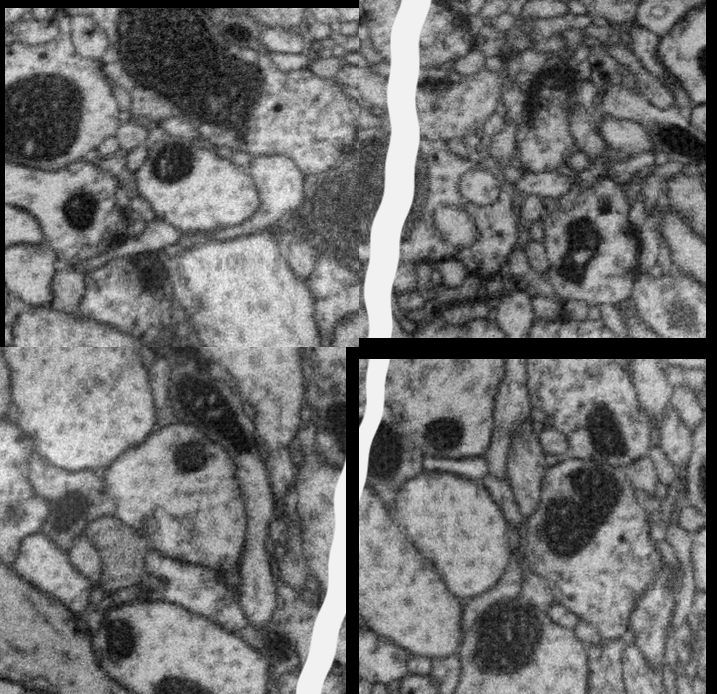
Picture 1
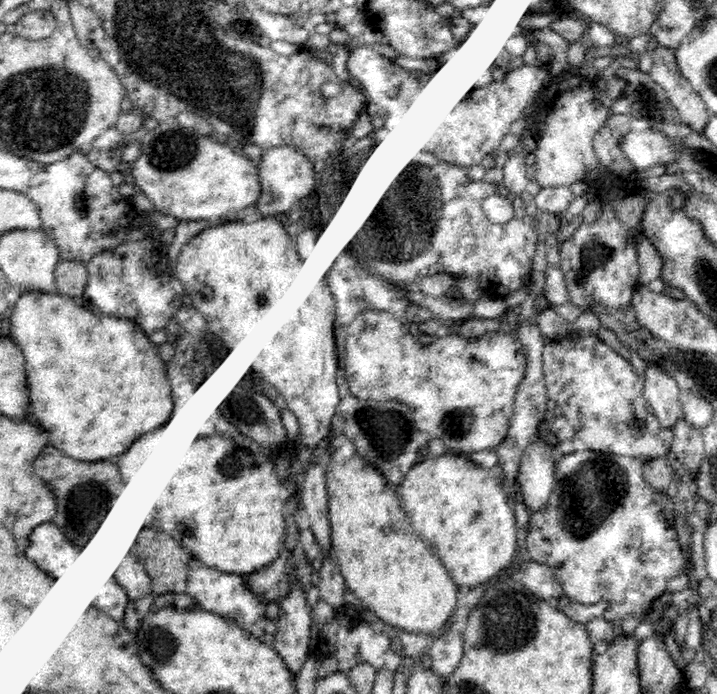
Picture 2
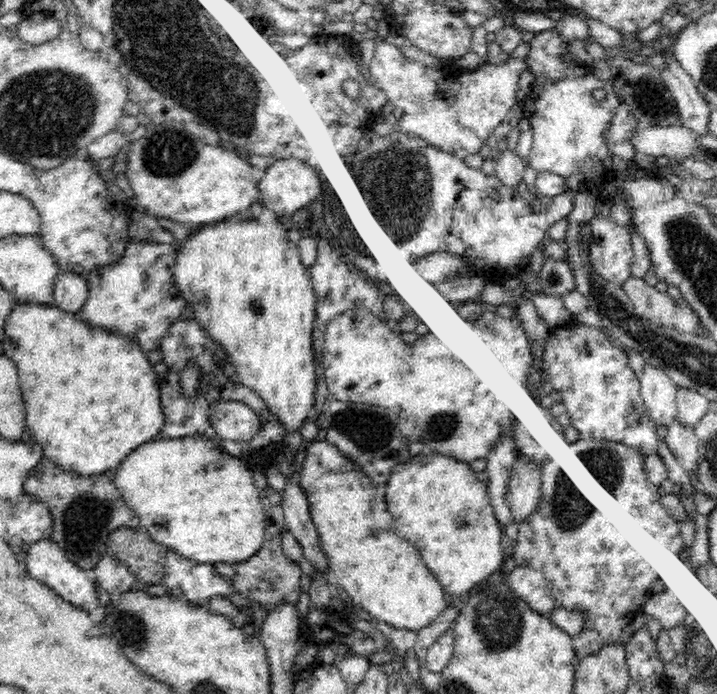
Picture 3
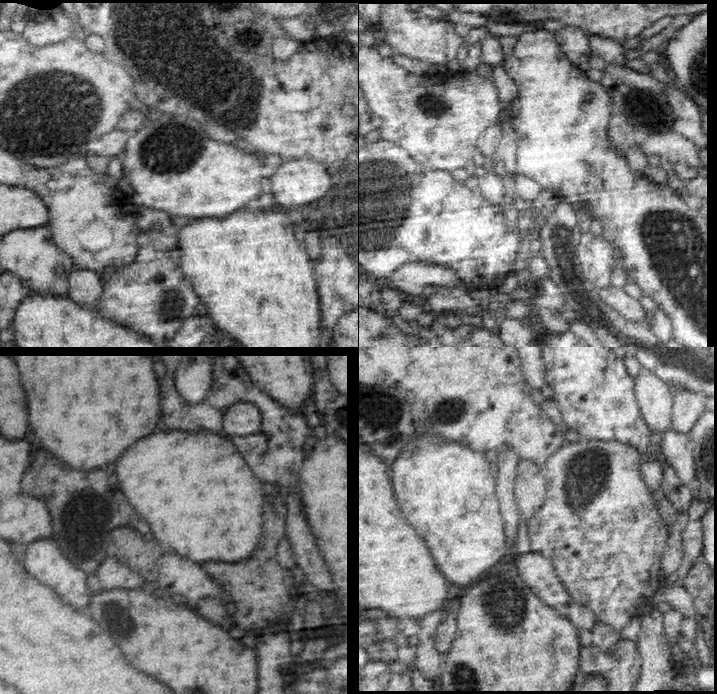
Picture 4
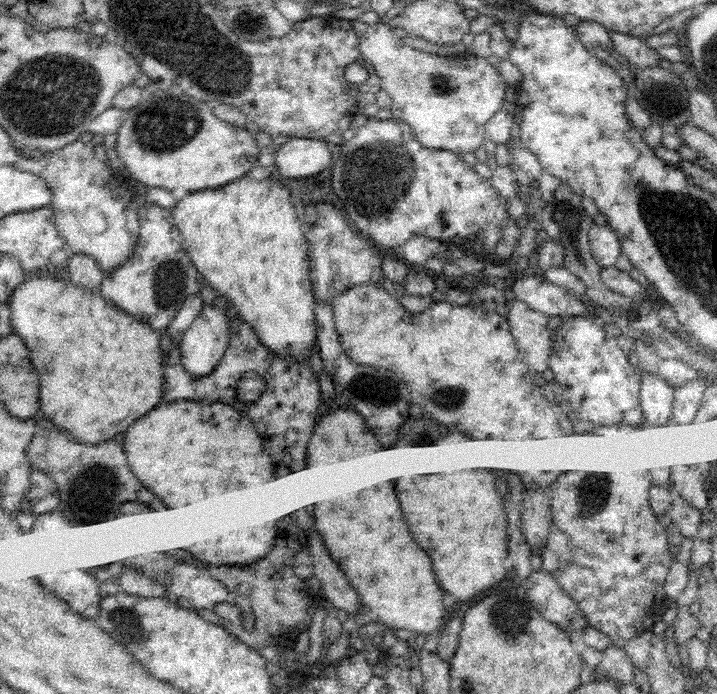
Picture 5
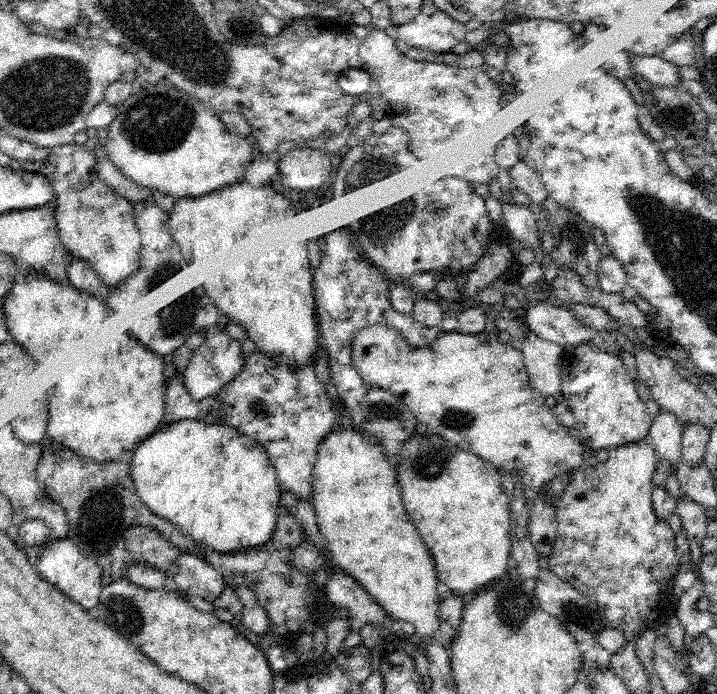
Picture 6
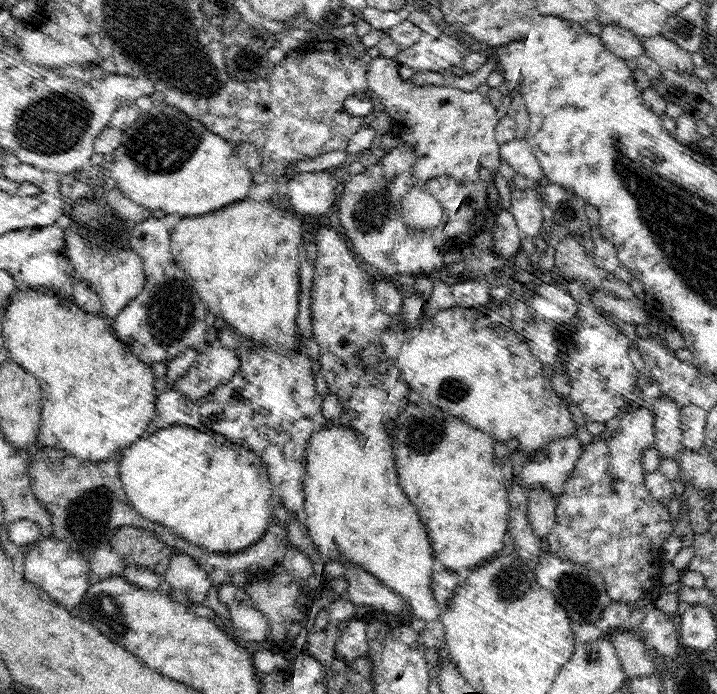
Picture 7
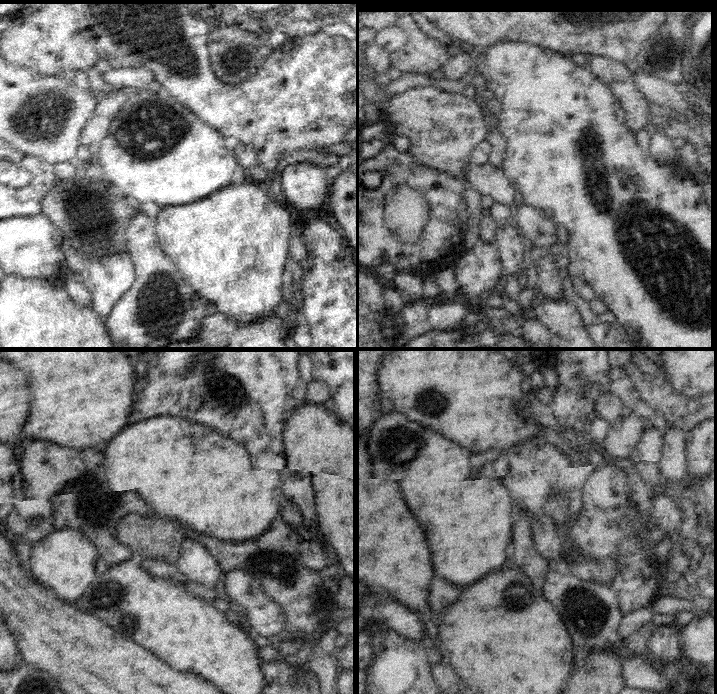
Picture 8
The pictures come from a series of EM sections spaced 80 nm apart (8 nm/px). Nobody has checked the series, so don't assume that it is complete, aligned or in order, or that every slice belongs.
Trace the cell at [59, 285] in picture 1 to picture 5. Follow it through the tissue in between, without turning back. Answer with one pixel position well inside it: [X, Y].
[83, 271]

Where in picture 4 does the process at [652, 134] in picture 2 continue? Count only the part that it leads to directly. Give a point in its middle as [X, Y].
[671, 147]

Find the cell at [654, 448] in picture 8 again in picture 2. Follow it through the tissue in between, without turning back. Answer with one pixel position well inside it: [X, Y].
[663, 394]

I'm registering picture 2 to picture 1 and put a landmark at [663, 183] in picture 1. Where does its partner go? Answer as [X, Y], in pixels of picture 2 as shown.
[669, 196]

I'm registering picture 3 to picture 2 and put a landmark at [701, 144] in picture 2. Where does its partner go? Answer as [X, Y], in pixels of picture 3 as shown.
[698, 138]

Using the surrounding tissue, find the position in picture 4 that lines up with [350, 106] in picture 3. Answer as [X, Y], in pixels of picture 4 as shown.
[340, 115]

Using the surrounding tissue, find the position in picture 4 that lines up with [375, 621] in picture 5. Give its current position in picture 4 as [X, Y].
[370, 604]

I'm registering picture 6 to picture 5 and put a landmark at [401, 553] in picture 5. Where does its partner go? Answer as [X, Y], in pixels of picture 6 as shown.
[404, 549]

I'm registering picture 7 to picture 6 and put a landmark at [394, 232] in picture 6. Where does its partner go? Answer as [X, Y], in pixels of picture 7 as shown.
[384, 235]

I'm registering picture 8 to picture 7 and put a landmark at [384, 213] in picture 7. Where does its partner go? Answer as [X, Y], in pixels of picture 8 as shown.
[369, 212]

